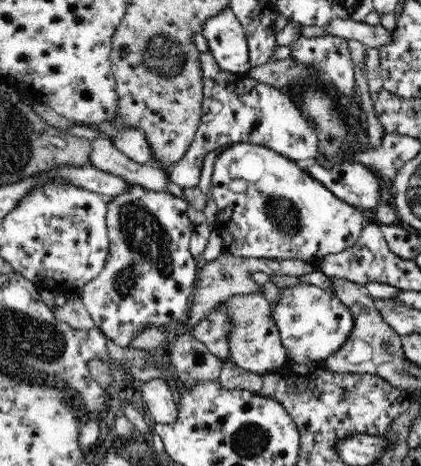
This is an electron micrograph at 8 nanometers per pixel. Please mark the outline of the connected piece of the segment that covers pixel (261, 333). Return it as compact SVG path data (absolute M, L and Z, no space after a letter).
M262 291L249 296L232 296L226 302L229 314L236 323L236 328L230 334L231 362L254 375L270 375L280 371L288 362L288 358L278 329L270 320L271 304L266 300Z

